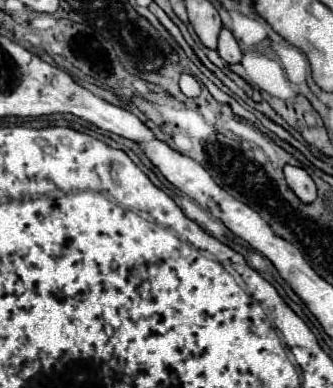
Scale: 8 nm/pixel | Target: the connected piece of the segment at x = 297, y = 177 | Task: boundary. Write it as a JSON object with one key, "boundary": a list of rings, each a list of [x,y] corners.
{"boundary":[[[285,165],[285,181],[291,187],[291,191],[303,201],[303,203],[311,203],[317,197],[317,187],[313,183],[313,179],[309,177],[309,173],[303,167],[293,167],[293,165]]]}

